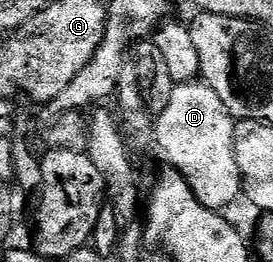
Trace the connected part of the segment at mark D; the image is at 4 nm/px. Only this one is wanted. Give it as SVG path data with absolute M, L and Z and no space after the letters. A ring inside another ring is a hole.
M207 83L177 84L164 107L168 110L168 121L164 121L160 133L164 133L164 141L168 141L168 153L180 153L180 157L176 157L176 161L180 161L177 170L184 169L181 175L188 173L187 177L192 177L188 185L196 185L192 193L204 197L207 209L224 211L242 193L242 178L236 162L237 126L232 114ZM184 153L196 153L200 161L196 161L196 157L184 157ZM204 157L212 157L212 161L204 161Z

